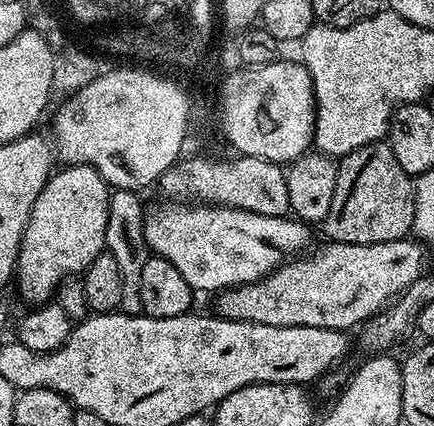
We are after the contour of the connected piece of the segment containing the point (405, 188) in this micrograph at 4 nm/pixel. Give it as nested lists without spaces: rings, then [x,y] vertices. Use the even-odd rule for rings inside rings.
[[[389,144],[365,145],[338,161],[336,195],[332,195],[332,207],[328,207],[324,222],[330,241],[353,245],[401,241],[413,227],[414,181],[396,163]]]

